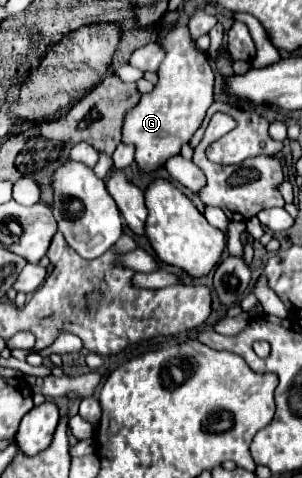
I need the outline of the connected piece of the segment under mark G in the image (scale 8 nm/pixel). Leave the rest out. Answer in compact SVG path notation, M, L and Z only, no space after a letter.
M174 25L158 39L166 57L158 67L158 83L152 93L142 95L138 105L130 109L122 127L122 141L136 145L136 163L142 171L154 171L164 165L168 157L178 155L182 143L190 141L200 127L206 109L214 97L214 73L206 55L196 47L190 37L188 25Z

